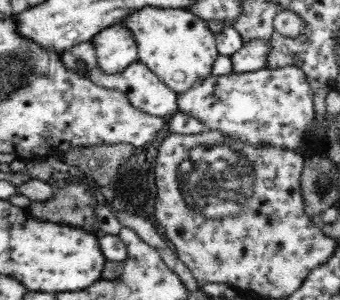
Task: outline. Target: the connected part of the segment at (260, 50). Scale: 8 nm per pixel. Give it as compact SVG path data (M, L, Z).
M262 38L245 42L234 55L231 55L233 71L244 73L264 69L270 61L271 51L270 42Z

